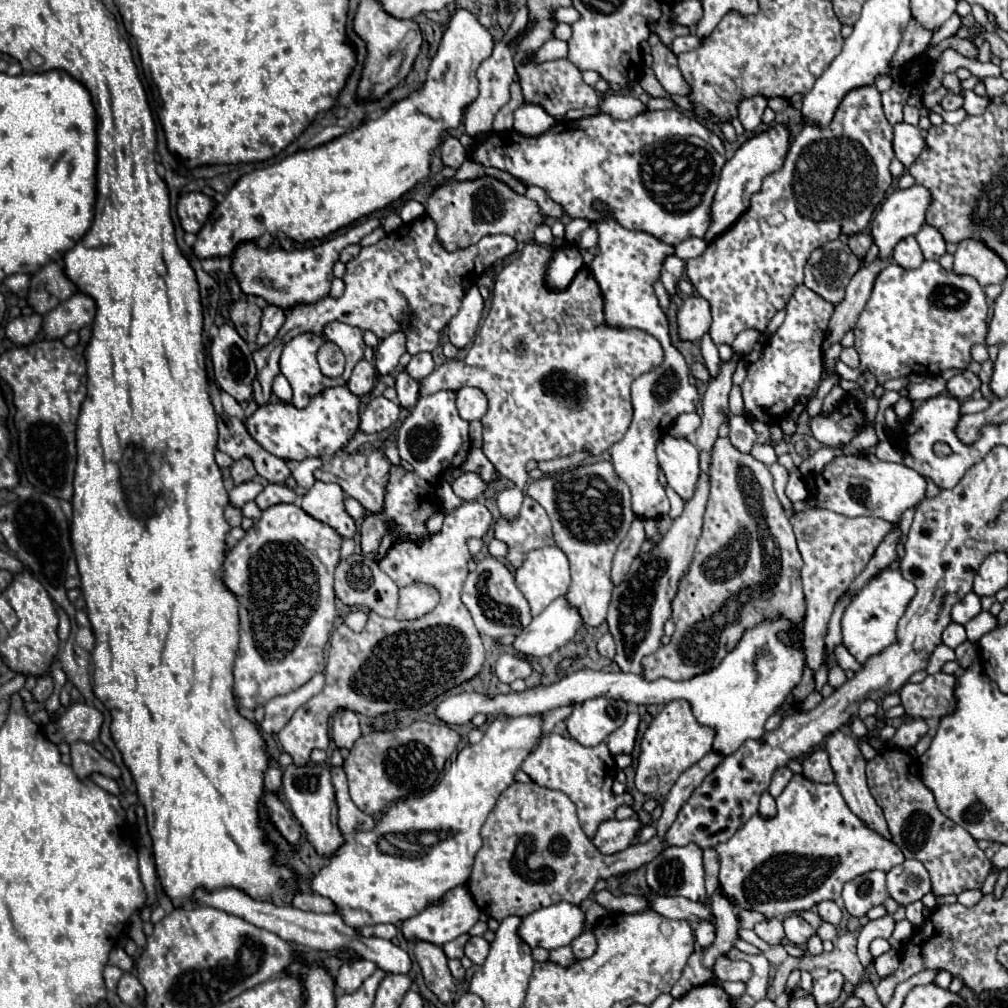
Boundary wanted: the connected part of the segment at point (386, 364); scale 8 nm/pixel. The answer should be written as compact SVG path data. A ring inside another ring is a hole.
M395 332L395 334L387 336L385 340L381 340L379 346L375 348L375 368L377 368L379 376L391 374L397 368L399 358L405 350L407 348L405 348L403 332Z

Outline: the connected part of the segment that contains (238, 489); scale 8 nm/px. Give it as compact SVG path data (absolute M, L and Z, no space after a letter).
M243 482L243 484L237 484L229 490L229 504L235 506L235 508L243 508L243 504L251 502L257 498L257 494L263 490L261 484L257 482Z

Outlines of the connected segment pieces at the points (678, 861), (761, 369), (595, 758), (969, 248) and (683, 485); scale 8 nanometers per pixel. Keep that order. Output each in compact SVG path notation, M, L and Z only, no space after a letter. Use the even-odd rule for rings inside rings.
M693 842L687 846L665 846L665 850L655 856L647 866L645 866L645 880L651 888L653 894L663 894L663 896L685 896L689 900L707 900L705 894L705 884L703 884L703 850L695 846Z
M805 284L795 288L793 298L787 304L787 316L777 334L763 344L763 354L759 362L749 364L747 378L741 386L747 416L761 420L765 424L775 424L779 418L791 412L799 396L811 396L823 376L821 366L821 342L827 330L827 322L833 314L831 302L819 298Z
M547 734L537 744L537 748L525 758L521 770L527 772L531 780L537 782L539 786L565 792L577 806L579 822L583 826L583 832L589 838L595 836L595 830L599 828L601 822L611 820L615 816L615 810L619 806L625 806L625 804L633 806L633 796L629 792L613 794L611 790L615 774L617 774L617 764L605 742L587 748L575 742L573 738L565 738L559 734Z
M979 240L959 242L953 258L955 274L967 274L975 278L981 286L1001 284L1007 276L1005 262Z
M665 434L657 444L659 466L665 470L669 486L683 498L689 500L695 494L695 486L701 474L699 450L683 438Z

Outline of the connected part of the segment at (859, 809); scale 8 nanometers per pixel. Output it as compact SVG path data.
M835 730L833 734L827 736L825 740L825 750L829 754L829 762L831 762L831 768L835 772L835 784L839 786L847 806L853 810L853 814L857 814L869 828L873 828L875 832L879 832L881 836L885 836L887 840L891 838L889 830L887 830L887 822L883 818L883 812L881 808L877 806L877 802L873 800L869 788L867 788L867 780L865 780L865 758L859 750L859 744L855 742L855 738L843 730Z

